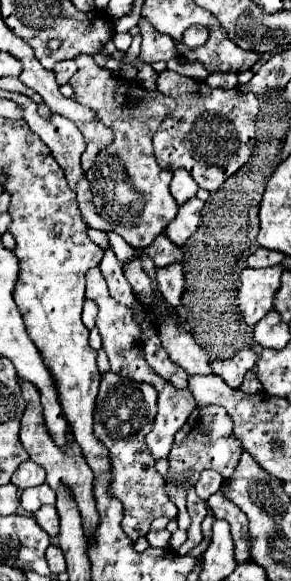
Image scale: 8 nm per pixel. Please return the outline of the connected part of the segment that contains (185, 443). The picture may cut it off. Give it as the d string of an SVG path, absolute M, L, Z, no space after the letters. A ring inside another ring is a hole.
M209 405L209 407L197 407L195 411L191 411L185 425L175 433L175 441L169 453L169 475L165 479L165 491L179 509L179 515L177 515L179 529L187 531L191 525L191 517L187 515L185 503L187 503L187 491L189 487L197 483L199 473L205 469L215 469L225 479L229 479L243 451L245 449L241 447L241 441L237 441L237 437L233 435L233 421L229 419L223 407Z

